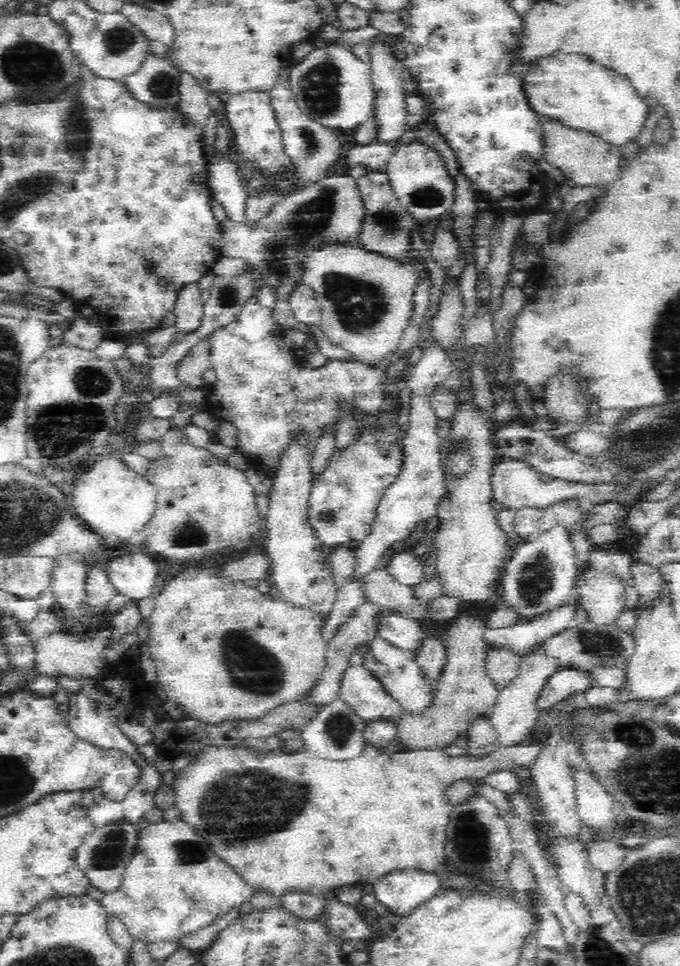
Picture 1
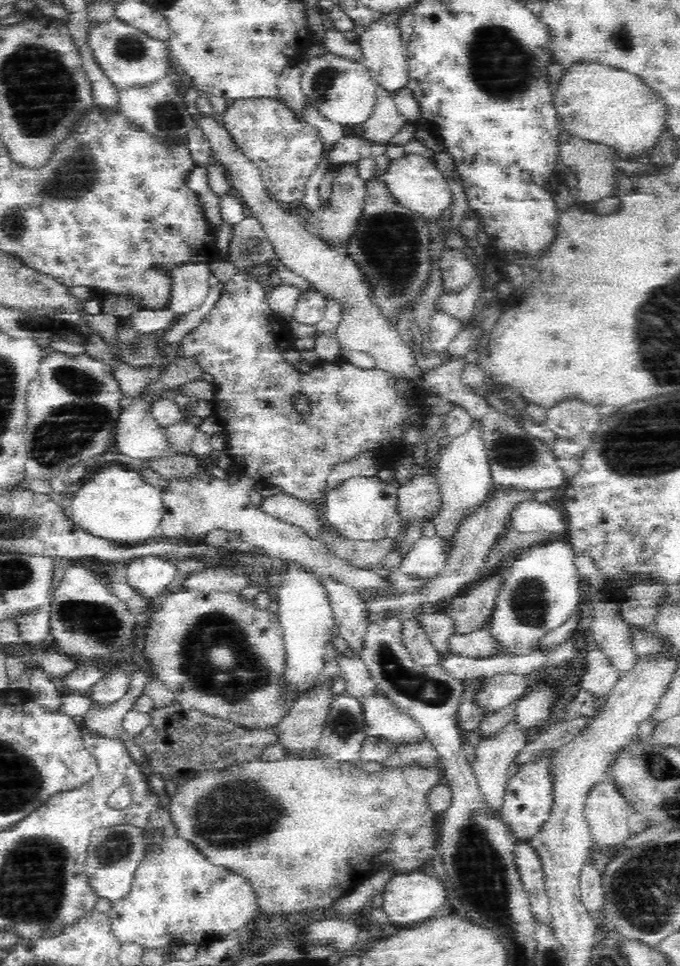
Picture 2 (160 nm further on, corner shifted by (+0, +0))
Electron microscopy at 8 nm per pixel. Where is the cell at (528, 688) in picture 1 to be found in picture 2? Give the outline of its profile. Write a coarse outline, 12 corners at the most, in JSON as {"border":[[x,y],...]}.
{"border":[[516,712],[476,746],[472,767],[484,799],[500,812],[515,756],[528,743]]}

